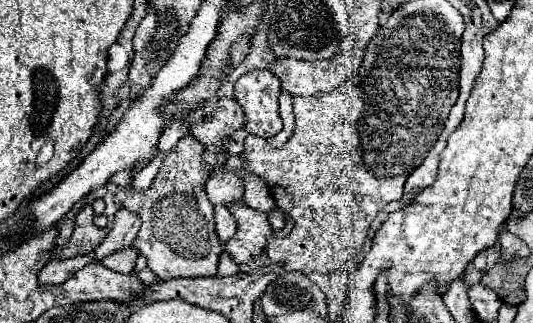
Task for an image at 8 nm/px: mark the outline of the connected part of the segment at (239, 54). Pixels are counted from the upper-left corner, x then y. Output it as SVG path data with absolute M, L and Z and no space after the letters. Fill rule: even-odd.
M246 38L246 40L240 40L240 42L234 42L234 46L232 46L232 62L234 62L234 66L238 66L246 56L248 56L248 52L250 52L250 40Z

